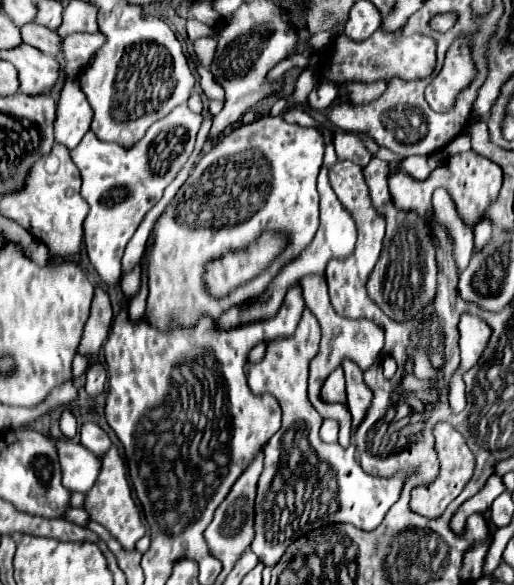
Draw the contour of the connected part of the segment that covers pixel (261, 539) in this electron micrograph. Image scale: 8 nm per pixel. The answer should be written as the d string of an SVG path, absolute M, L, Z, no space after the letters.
M310 310L302 314L302 320L296 332L290 338L278 338L268 344L266 358L258 364L248 364L248 386L252 392L270 392L282 406L282 426L264 446L264 472L258 482L256 496L256 538L252 542L252 552L264 562L264 566L276 566L286 548L306 536L308 532L326 526L328 522L346 522L354 524L360 530L376 530L384 520L390 506L398 500L406 474L396 474L394 478L370 476L358 466L358 456L354 446L342 448L340 444L326 444L320 440L318 430L322 424L320 414L310 406L308 400L308 366L310 360L318 354L320 346L320 326Z

